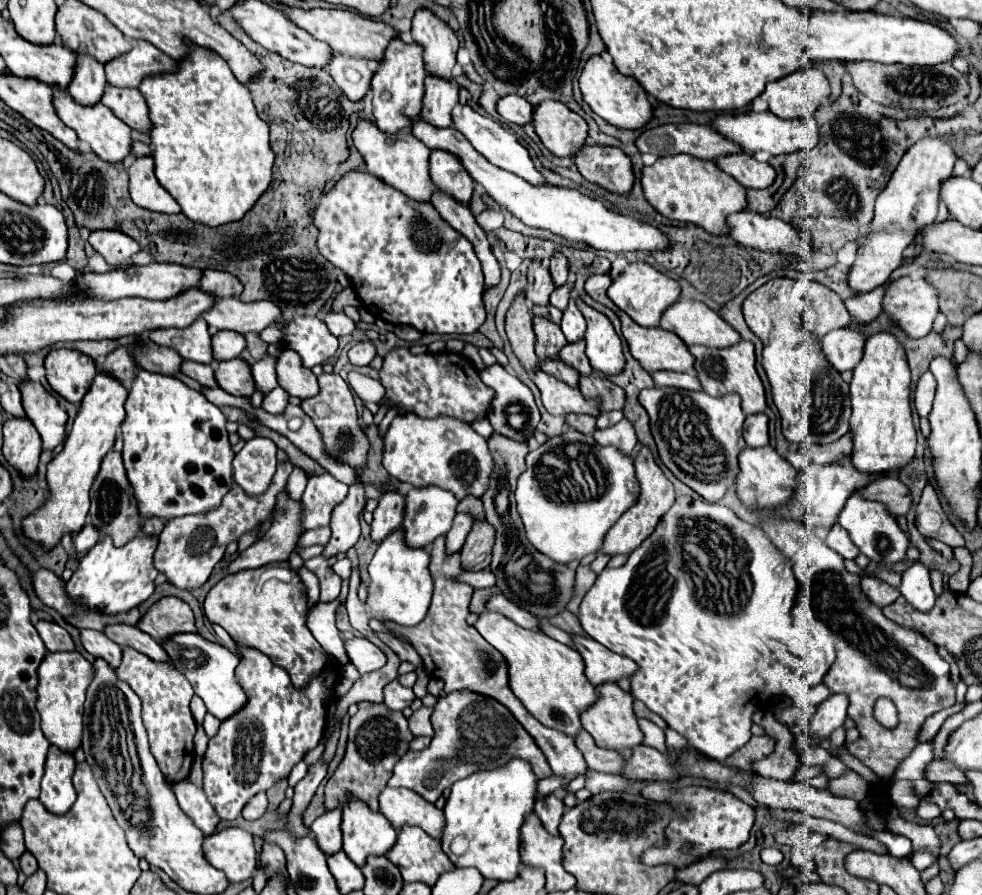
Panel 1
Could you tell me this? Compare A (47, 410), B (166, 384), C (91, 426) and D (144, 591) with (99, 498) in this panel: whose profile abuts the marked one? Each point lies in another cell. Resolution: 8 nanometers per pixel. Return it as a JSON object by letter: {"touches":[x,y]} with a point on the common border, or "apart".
{"A":"apart","B":{"touches":[130,486]},"C":{"touches":[93,481]},"D":{"touches":[121,545]}}

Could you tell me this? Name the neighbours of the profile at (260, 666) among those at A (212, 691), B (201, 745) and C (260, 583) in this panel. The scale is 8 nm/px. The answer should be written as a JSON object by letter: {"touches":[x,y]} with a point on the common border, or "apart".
{"A":{"touches":[242,687]},"B":{"touches":[206,748]},"C":{"touches":[282,667]}}

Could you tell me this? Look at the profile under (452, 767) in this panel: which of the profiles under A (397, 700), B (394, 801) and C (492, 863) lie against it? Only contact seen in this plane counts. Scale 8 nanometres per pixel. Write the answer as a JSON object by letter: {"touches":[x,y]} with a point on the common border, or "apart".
{"A":"apart","B":{"touches":[414,791]},"C":{"touches":[500,767]}}

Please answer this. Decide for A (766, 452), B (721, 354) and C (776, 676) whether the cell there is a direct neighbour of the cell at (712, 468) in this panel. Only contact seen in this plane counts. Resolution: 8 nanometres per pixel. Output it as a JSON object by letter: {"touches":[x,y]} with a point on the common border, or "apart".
{"A":{"touches":[737,466]},"B":{"touches":[724,394]},"C":{"touches":[708,501]}}

